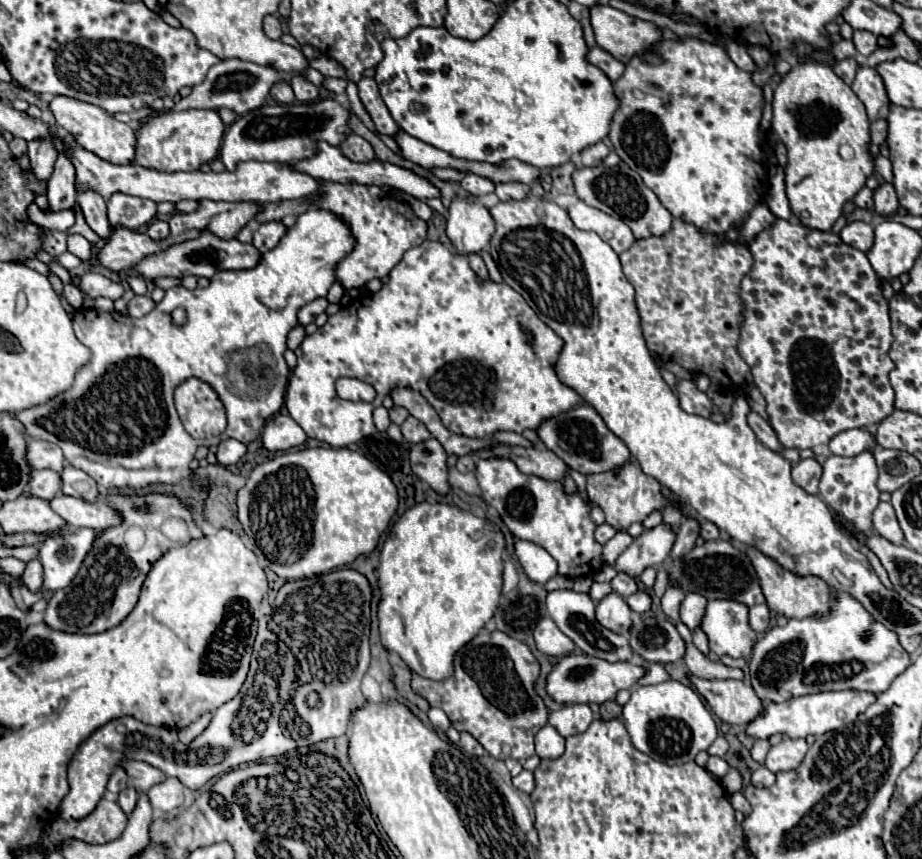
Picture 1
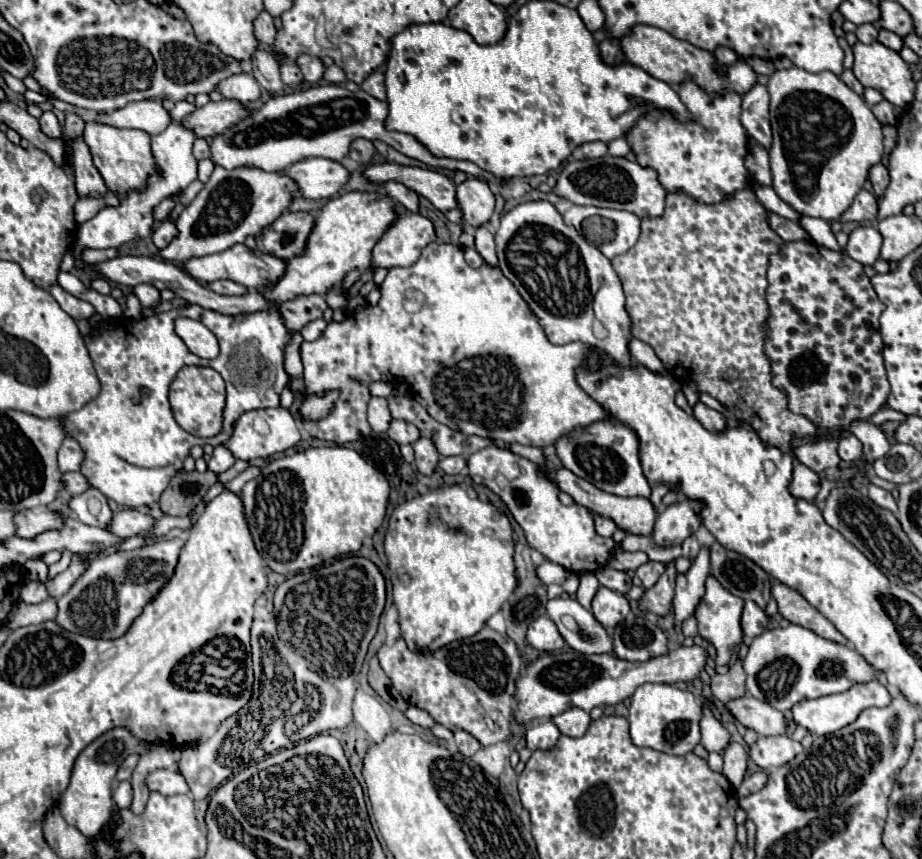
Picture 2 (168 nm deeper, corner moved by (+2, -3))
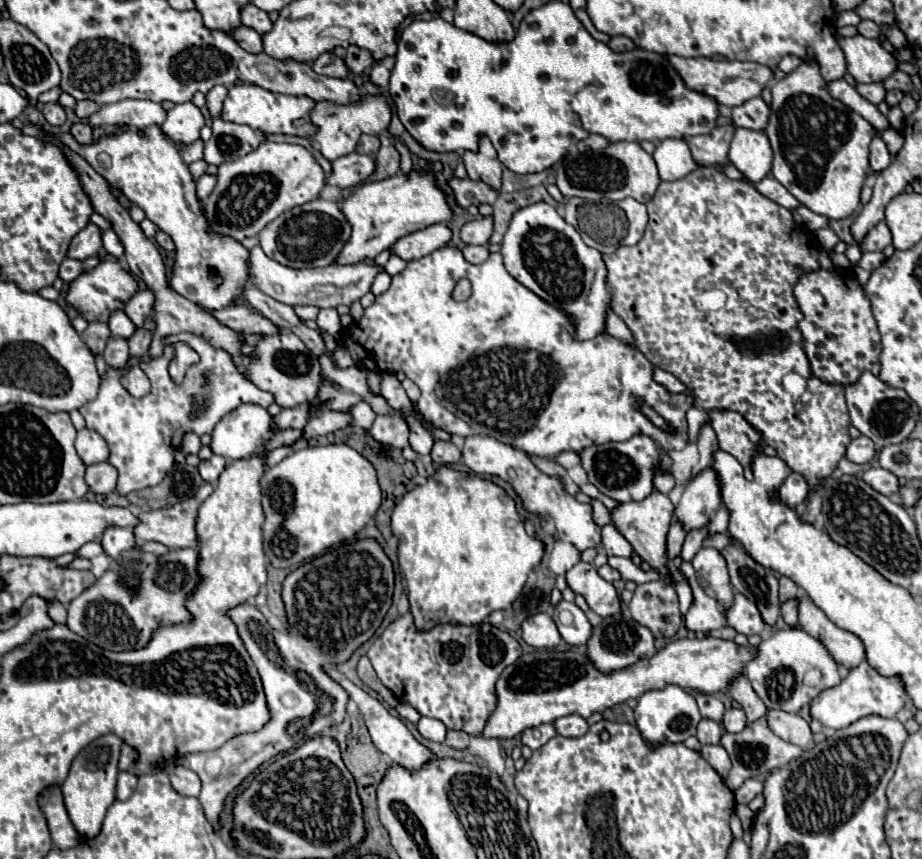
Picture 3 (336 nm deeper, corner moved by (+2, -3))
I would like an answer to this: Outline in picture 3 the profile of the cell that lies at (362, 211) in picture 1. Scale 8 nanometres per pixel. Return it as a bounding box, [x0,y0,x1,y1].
[392,224,452,260]

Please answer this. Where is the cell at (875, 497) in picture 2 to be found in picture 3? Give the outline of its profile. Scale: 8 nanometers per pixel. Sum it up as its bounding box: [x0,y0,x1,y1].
[862,466,898,496]

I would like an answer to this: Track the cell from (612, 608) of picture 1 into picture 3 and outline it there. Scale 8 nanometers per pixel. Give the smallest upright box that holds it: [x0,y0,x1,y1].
[566,562,620,618]

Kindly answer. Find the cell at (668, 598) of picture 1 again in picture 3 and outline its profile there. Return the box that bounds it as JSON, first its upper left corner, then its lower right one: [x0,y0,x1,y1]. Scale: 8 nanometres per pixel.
[680,524,708,560]

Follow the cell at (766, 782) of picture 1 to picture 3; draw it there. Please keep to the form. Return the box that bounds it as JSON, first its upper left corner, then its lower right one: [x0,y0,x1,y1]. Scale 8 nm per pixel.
[736,778,764,804]

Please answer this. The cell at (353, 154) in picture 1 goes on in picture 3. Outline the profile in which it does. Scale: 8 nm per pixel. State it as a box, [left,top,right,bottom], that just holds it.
[358,134,380,154]

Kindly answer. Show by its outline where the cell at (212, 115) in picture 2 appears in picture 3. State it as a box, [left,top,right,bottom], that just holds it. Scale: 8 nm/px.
[222,84,316,138]

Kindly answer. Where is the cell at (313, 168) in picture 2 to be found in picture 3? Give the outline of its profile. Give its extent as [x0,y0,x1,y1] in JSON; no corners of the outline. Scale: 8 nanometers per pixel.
[328,152,376,188]

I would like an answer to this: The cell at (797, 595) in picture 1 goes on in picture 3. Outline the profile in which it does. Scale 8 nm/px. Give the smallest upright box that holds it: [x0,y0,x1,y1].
[798,598,866,670]

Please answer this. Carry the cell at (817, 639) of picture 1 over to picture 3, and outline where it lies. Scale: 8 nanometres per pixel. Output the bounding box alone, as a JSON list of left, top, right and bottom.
[744,628,842,712]

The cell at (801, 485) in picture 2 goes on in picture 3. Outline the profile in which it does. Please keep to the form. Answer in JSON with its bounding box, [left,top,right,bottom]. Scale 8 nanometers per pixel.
[772,472,808,508]

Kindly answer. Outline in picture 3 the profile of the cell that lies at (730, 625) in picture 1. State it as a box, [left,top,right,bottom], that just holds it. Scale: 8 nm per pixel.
[694,548,732,608]

